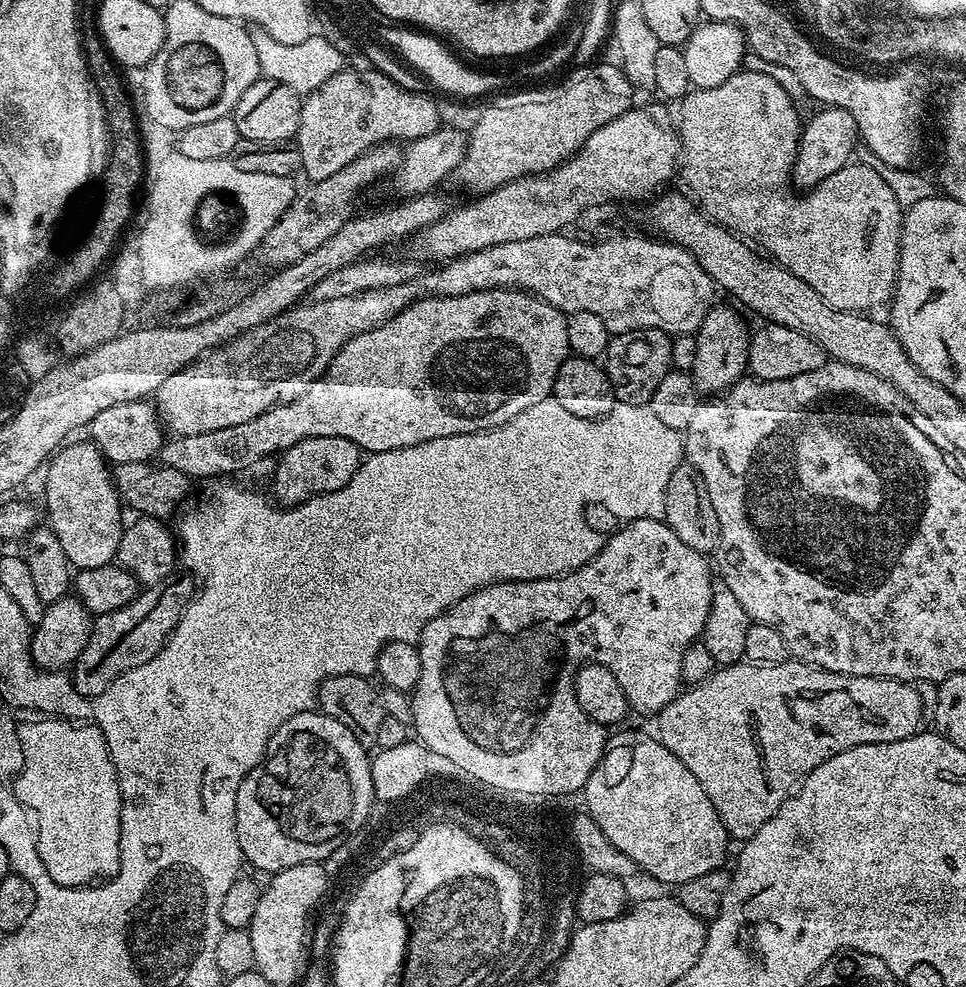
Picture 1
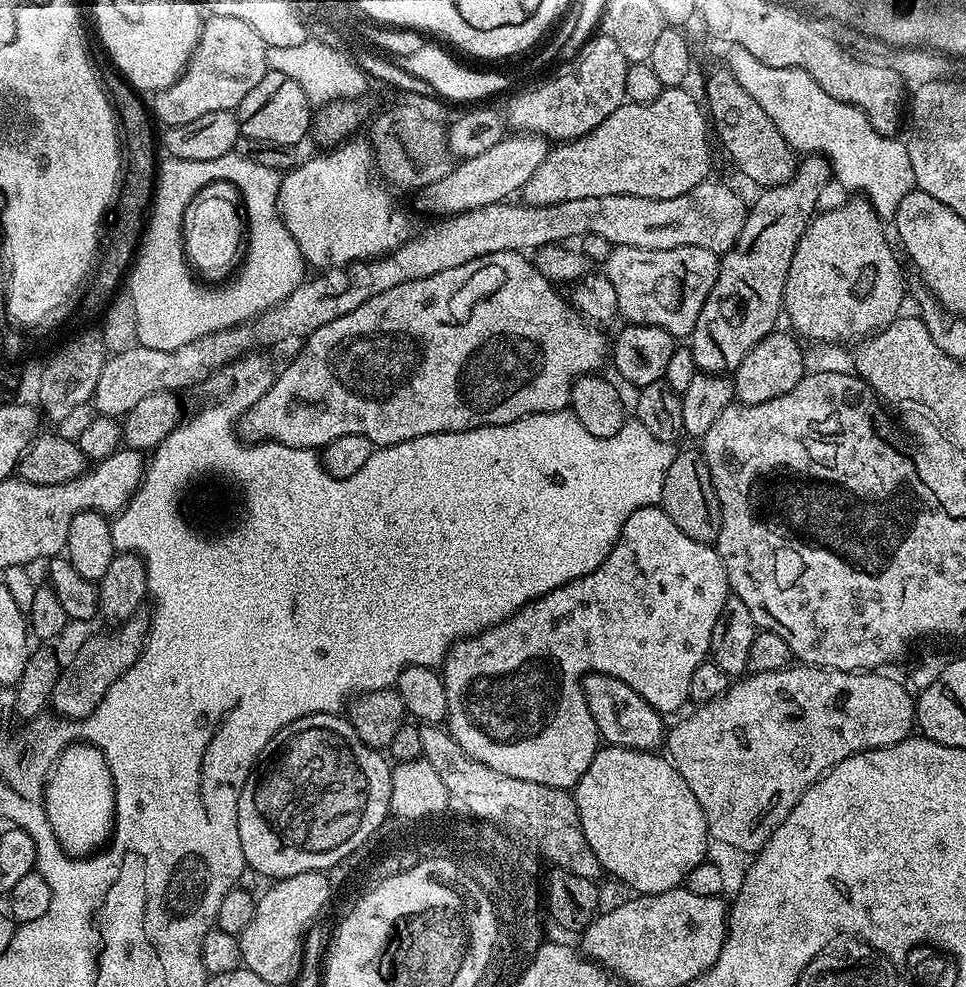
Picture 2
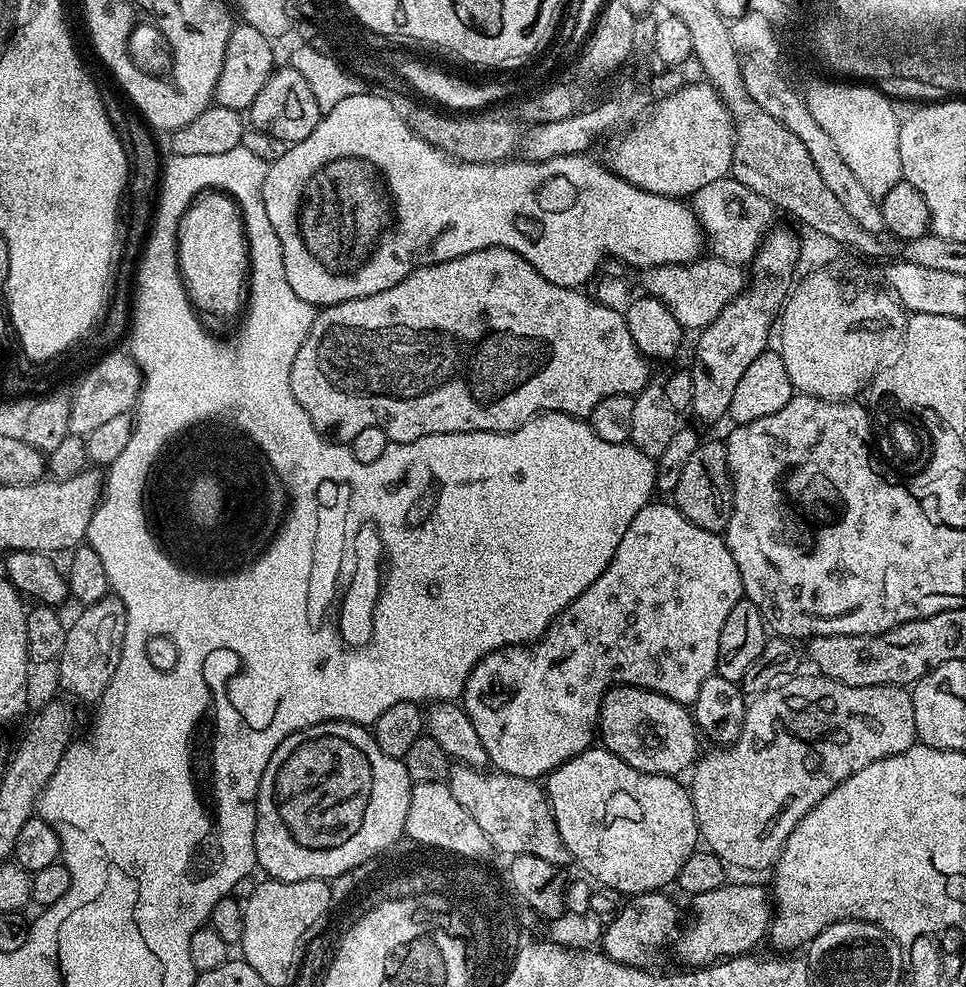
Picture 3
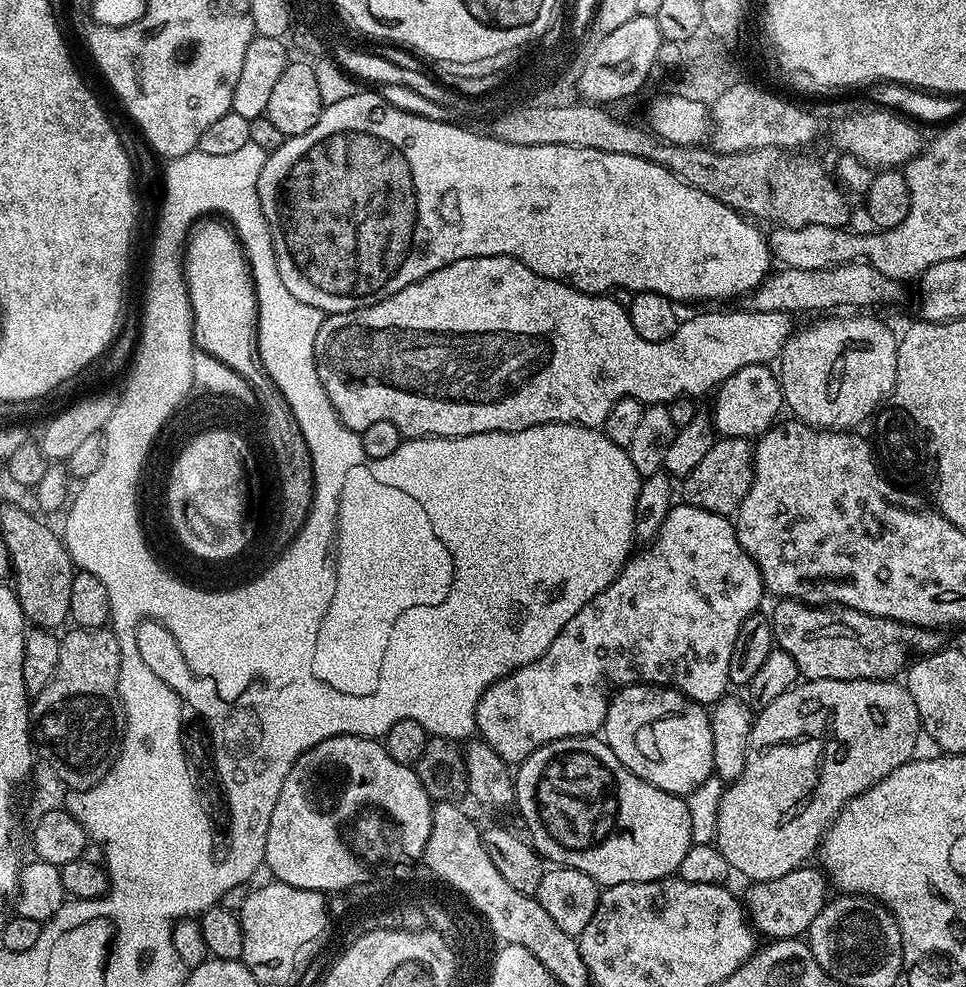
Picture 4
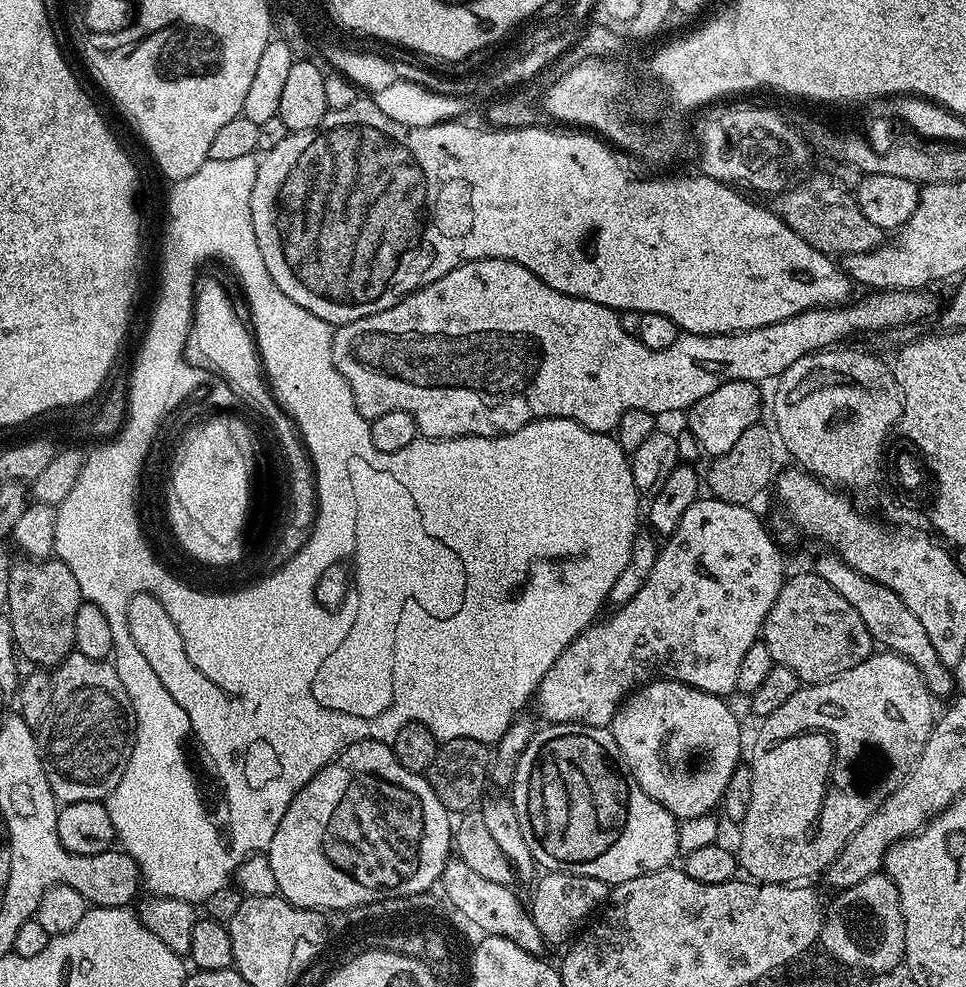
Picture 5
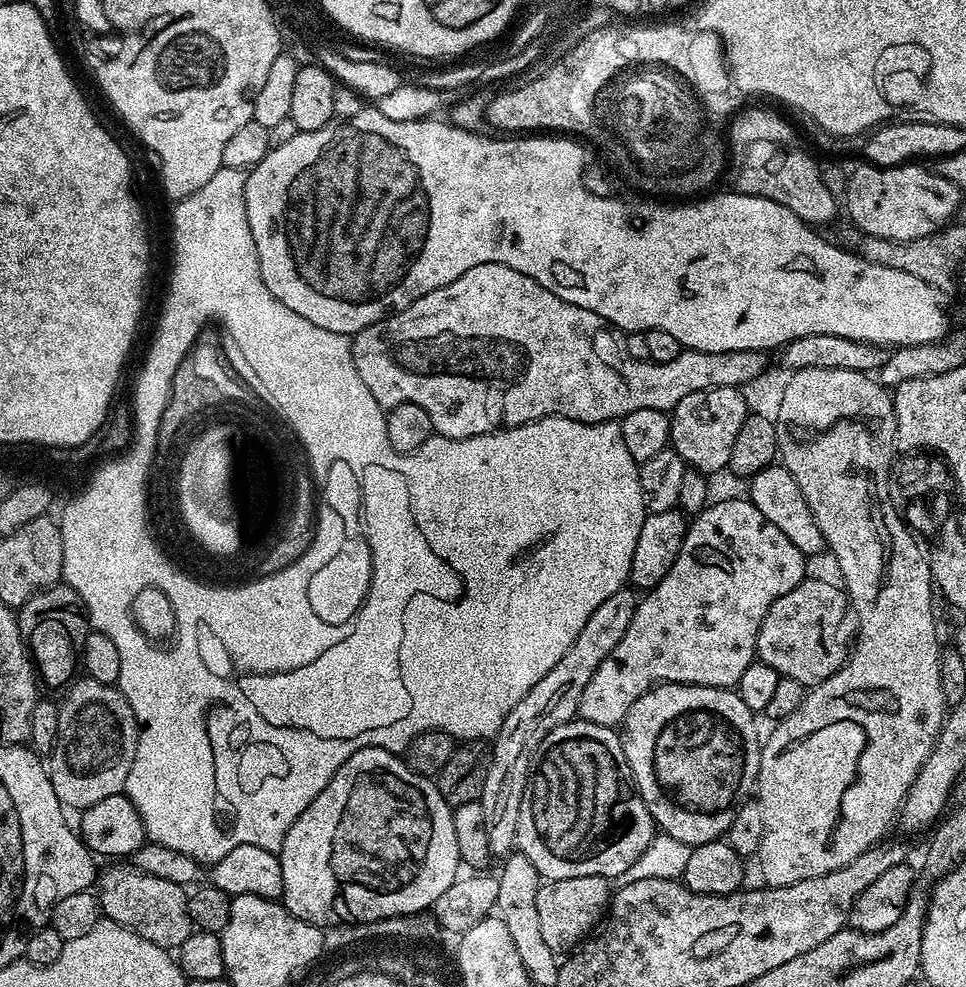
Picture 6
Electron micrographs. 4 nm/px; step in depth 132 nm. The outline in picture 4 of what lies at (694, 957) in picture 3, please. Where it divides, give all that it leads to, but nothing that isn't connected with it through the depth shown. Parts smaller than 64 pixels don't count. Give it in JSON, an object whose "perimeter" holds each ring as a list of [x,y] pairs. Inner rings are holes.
{"perimeter":[[[801,866],[790,870],[782,878],[761,880],[753,883],[746,896],[749,921],[758,929],[759,935],[772,940],[791,940],[807,933],[808,927],[818,918],[830,896],[830,881],[819,867]]]}

